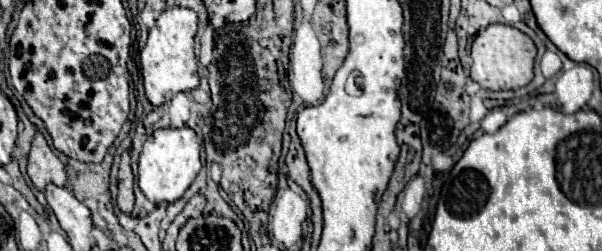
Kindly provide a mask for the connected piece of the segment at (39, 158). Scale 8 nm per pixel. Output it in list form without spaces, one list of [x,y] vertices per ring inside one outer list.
[[[39,130],[35,132],[35,138],[31,142],[27,174],[39,190],[45,190],[45,184],[65,186],[67,182],[67,172],[63,162],[55,156],[55,152],[49,148],[45,136]]]

